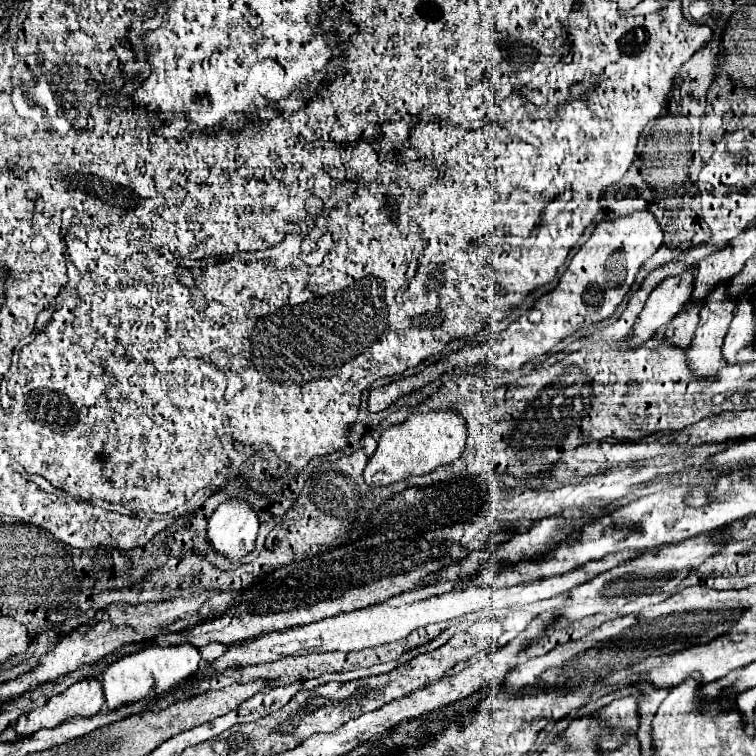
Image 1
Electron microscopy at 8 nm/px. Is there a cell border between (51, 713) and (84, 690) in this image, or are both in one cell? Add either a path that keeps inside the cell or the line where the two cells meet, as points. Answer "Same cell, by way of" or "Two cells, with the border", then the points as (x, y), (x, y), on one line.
Same cell, by way of (70, 708)

